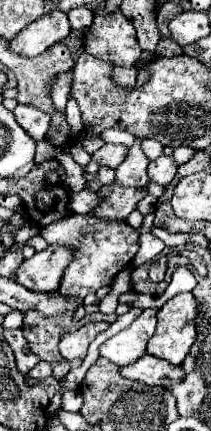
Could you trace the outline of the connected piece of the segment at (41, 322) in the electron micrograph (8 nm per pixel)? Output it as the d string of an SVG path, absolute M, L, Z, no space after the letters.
M31 310L31 312L25 314L25 322L23 322L23 328L21 328L27 342L29 342L29 346L31 346L31 350L35 354L39 354L41 360L45 360L45 362L49 362L53 366L53 378L55 380L61 380L69 372L69 362L63 360L63 356L59 354L59 348L57 348L61 336L65 332L73 332L73 330L77 330L79 326L83 326L83 324L87 324L91 320L93 322L105 320L109 324L113 324L117 320L117 314L107 316L107 314L95 312L93 316L87 314L81 322L73 324L71 316L73 316L73 312L47 318L41 312Z

